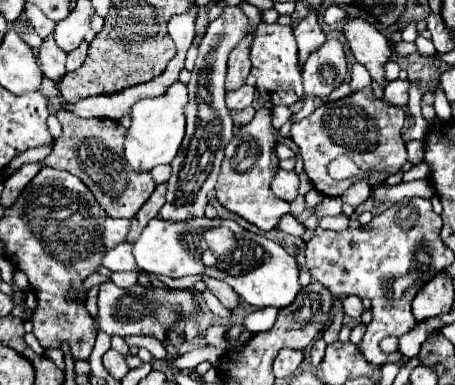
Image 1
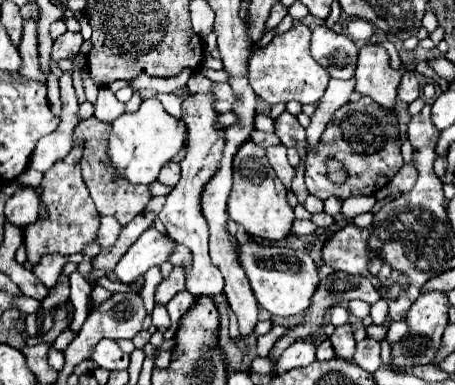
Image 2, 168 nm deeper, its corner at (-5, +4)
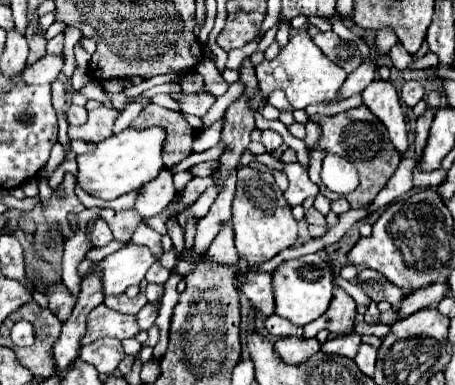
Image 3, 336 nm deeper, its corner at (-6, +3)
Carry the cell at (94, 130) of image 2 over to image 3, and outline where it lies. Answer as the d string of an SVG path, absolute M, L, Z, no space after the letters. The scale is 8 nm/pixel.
M104 208L102 210L102 218L108 222L108 226L112 228L114 240L128 244L136 226L140 224L140 216L134 210L124 210L124 212L116 212L112 208Z

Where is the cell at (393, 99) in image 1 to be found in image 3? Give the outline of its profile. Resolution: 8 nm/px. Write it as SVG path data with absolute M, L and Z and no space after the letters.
M416 80L406 82L406 84L402 86L402 90L400 90L400 98L402 98L402 102L404 102L408 108L414 108L414 106L422 100L422 96L424 96L424 86L422 86L420 82L416 82Z

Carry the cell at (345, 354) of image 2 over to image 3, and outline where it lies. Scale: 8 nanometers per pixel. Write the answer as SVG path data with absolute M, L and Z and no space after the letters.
M334 288L334 300L328 312L306 326L306 338L316 337L322 328L330 330L332 334L346 334L354 326L354 318L356 318L354 298L346 290Z

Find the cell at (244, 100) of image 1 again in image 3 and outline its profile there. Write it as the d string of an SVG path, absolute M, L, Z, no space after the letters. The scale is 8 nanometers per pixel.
M182 94L178 98L178 104L180 104L180 112L182 114L194 114L194 116L204 116L206 114L206 94Z

